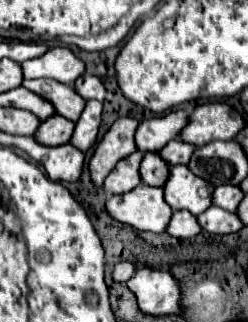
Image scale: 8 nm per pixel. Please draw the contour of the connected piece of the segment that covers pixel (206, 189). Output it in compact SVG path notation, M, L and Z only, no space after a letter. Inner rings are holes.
M171 166L163 192L165 202L173 210L189 210L193 216L199 216L211 206L213 188L205 184L205 180L193 176L187 166Z

